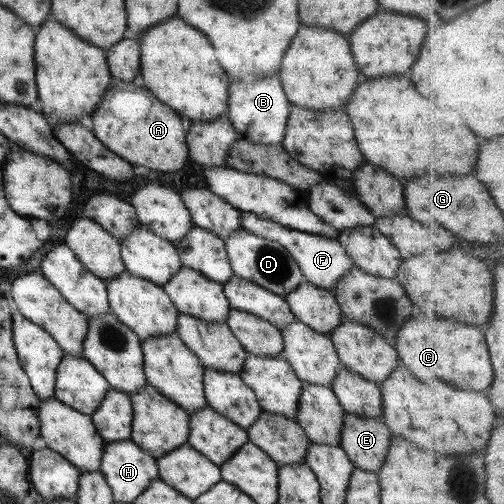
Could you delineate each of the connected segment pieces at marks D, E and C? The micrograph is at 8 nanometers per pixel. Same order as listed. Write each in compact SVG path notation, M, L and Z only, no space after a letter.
M240 230L225 240L224 245L233 275L248 280L277 296L284 297L293 292L293 289L304 280L292 257L280 244L272 240L265 240L246 230Z
M344 412L340 447L354 468L377 473L384 463L391 433L385 423Z
M417 314L399 330L394 349L399 360L417 380L444 380L461 390L489 390L495 380L492 355L485 334L473 326L463 326L439 316Z

